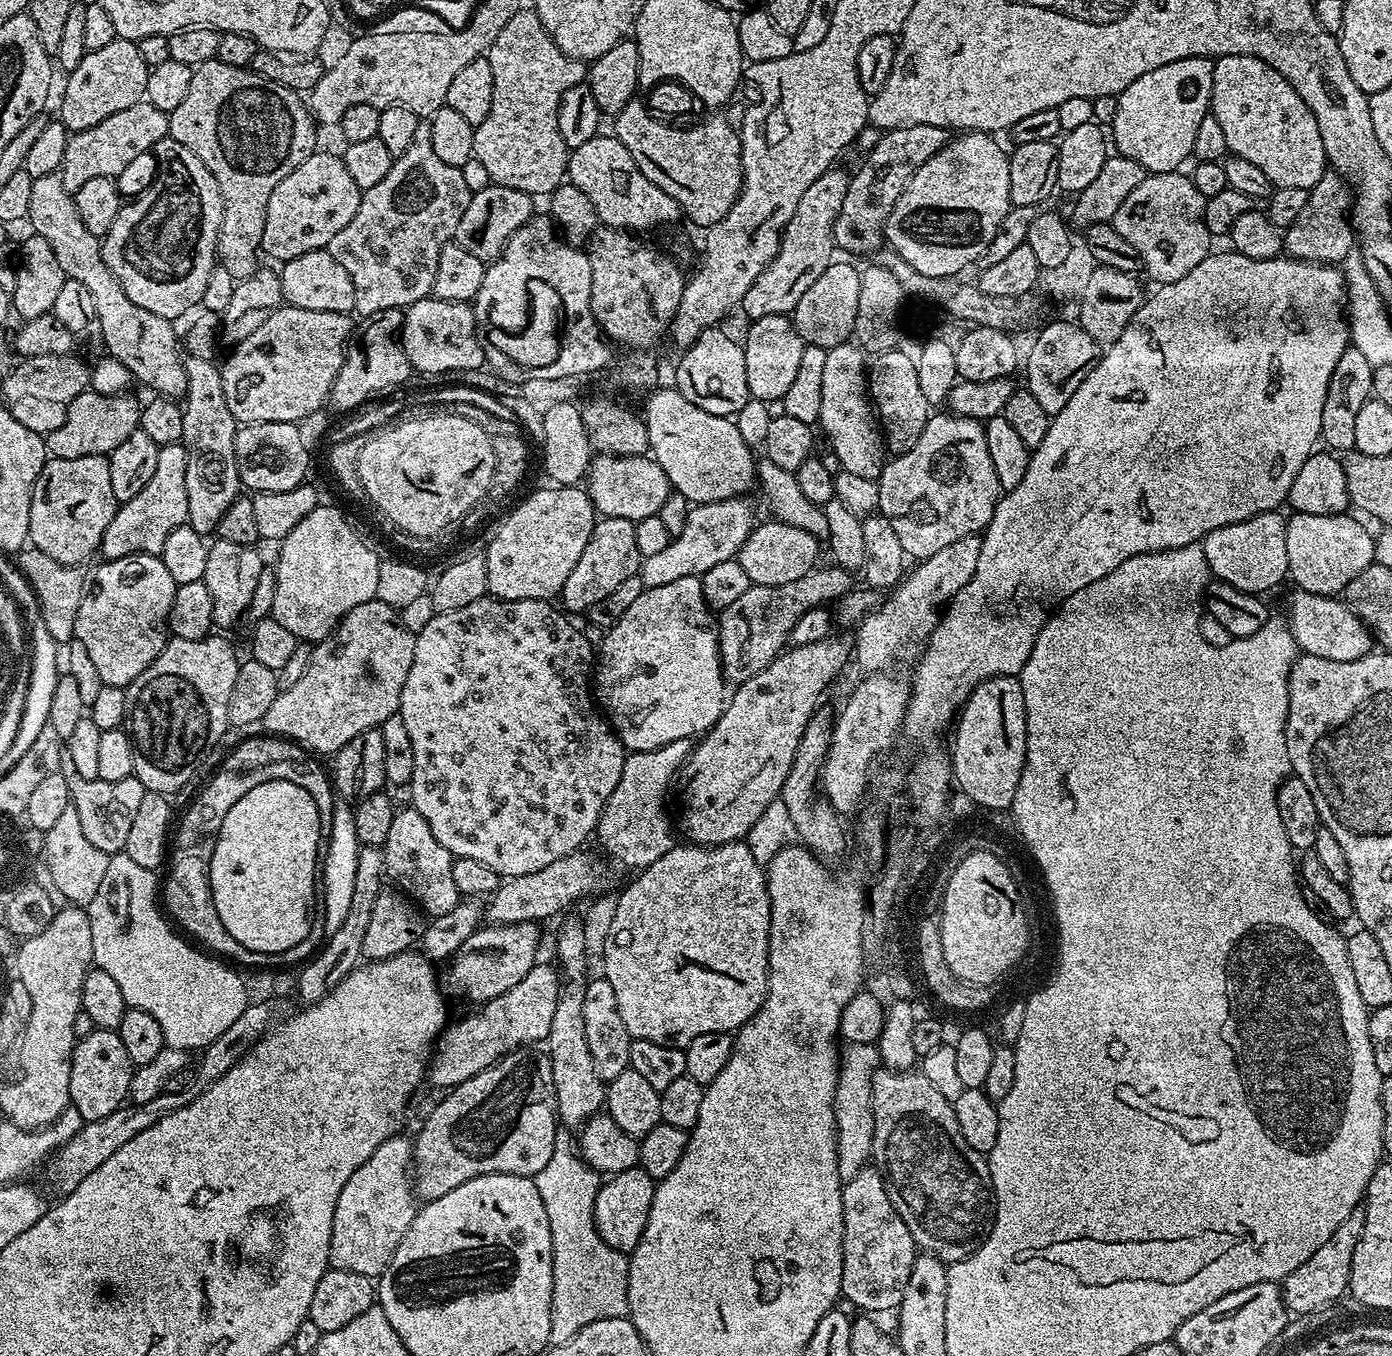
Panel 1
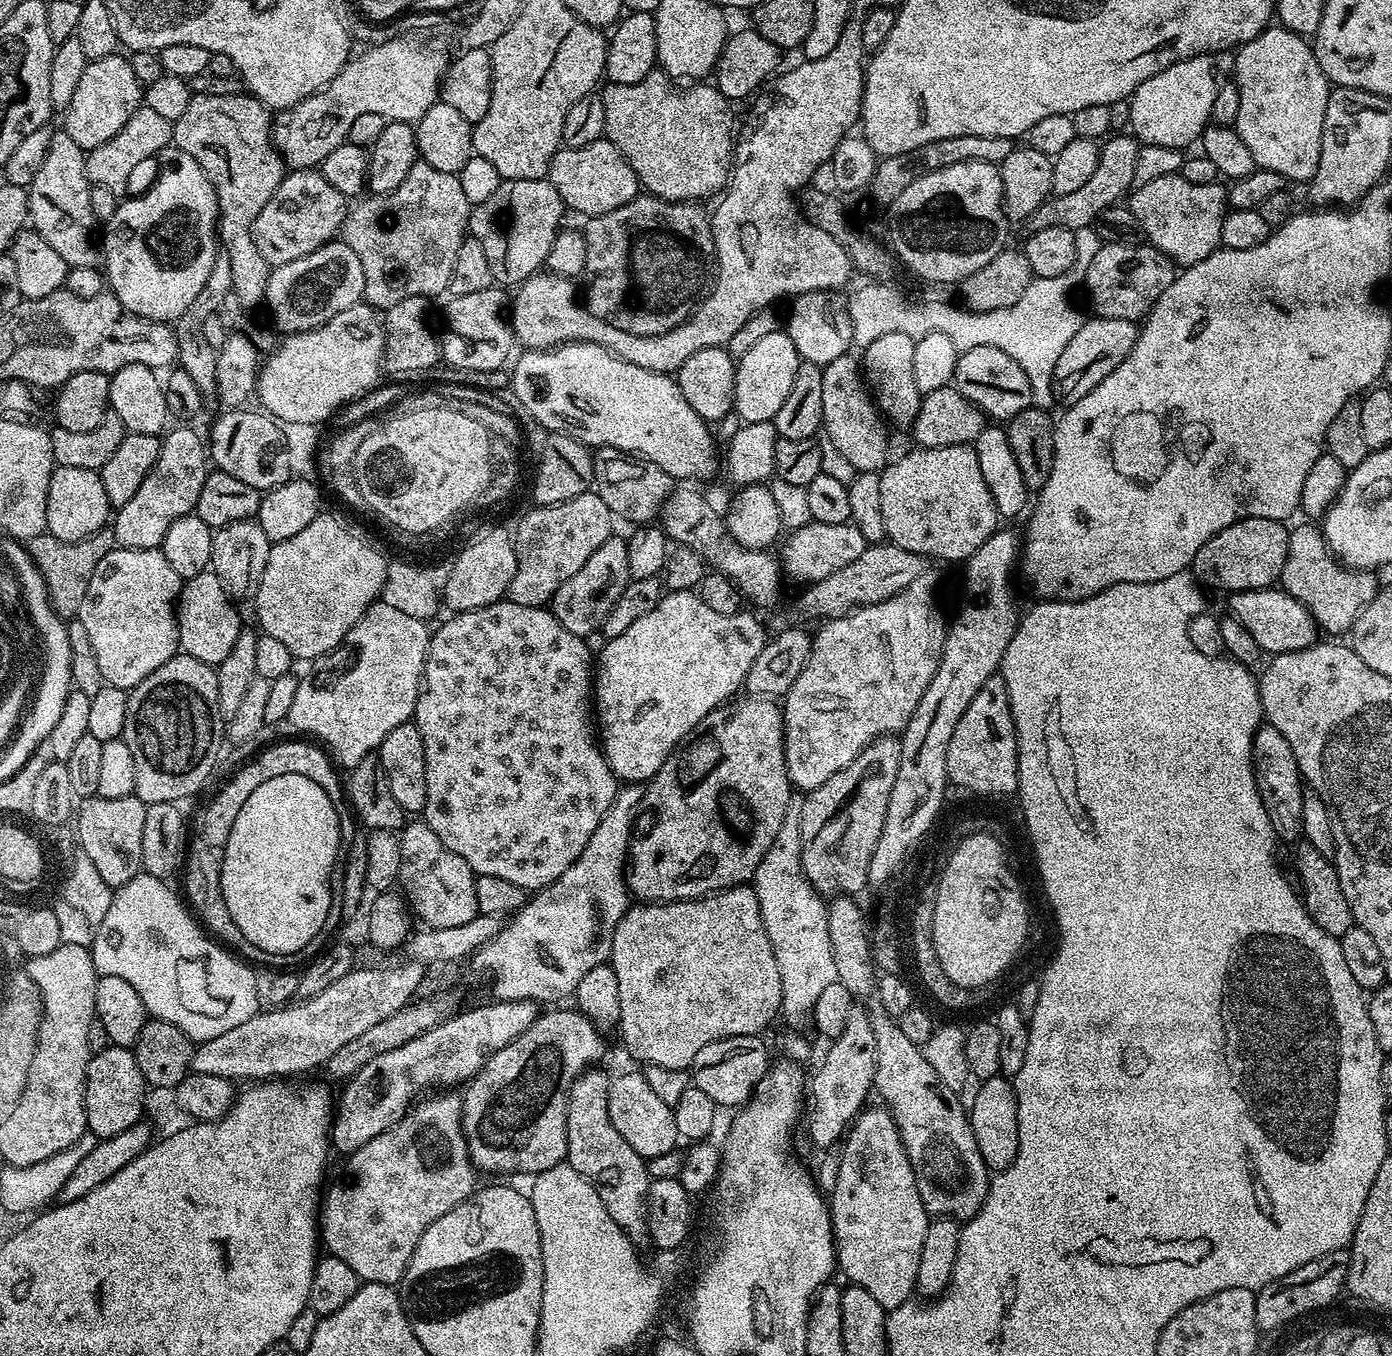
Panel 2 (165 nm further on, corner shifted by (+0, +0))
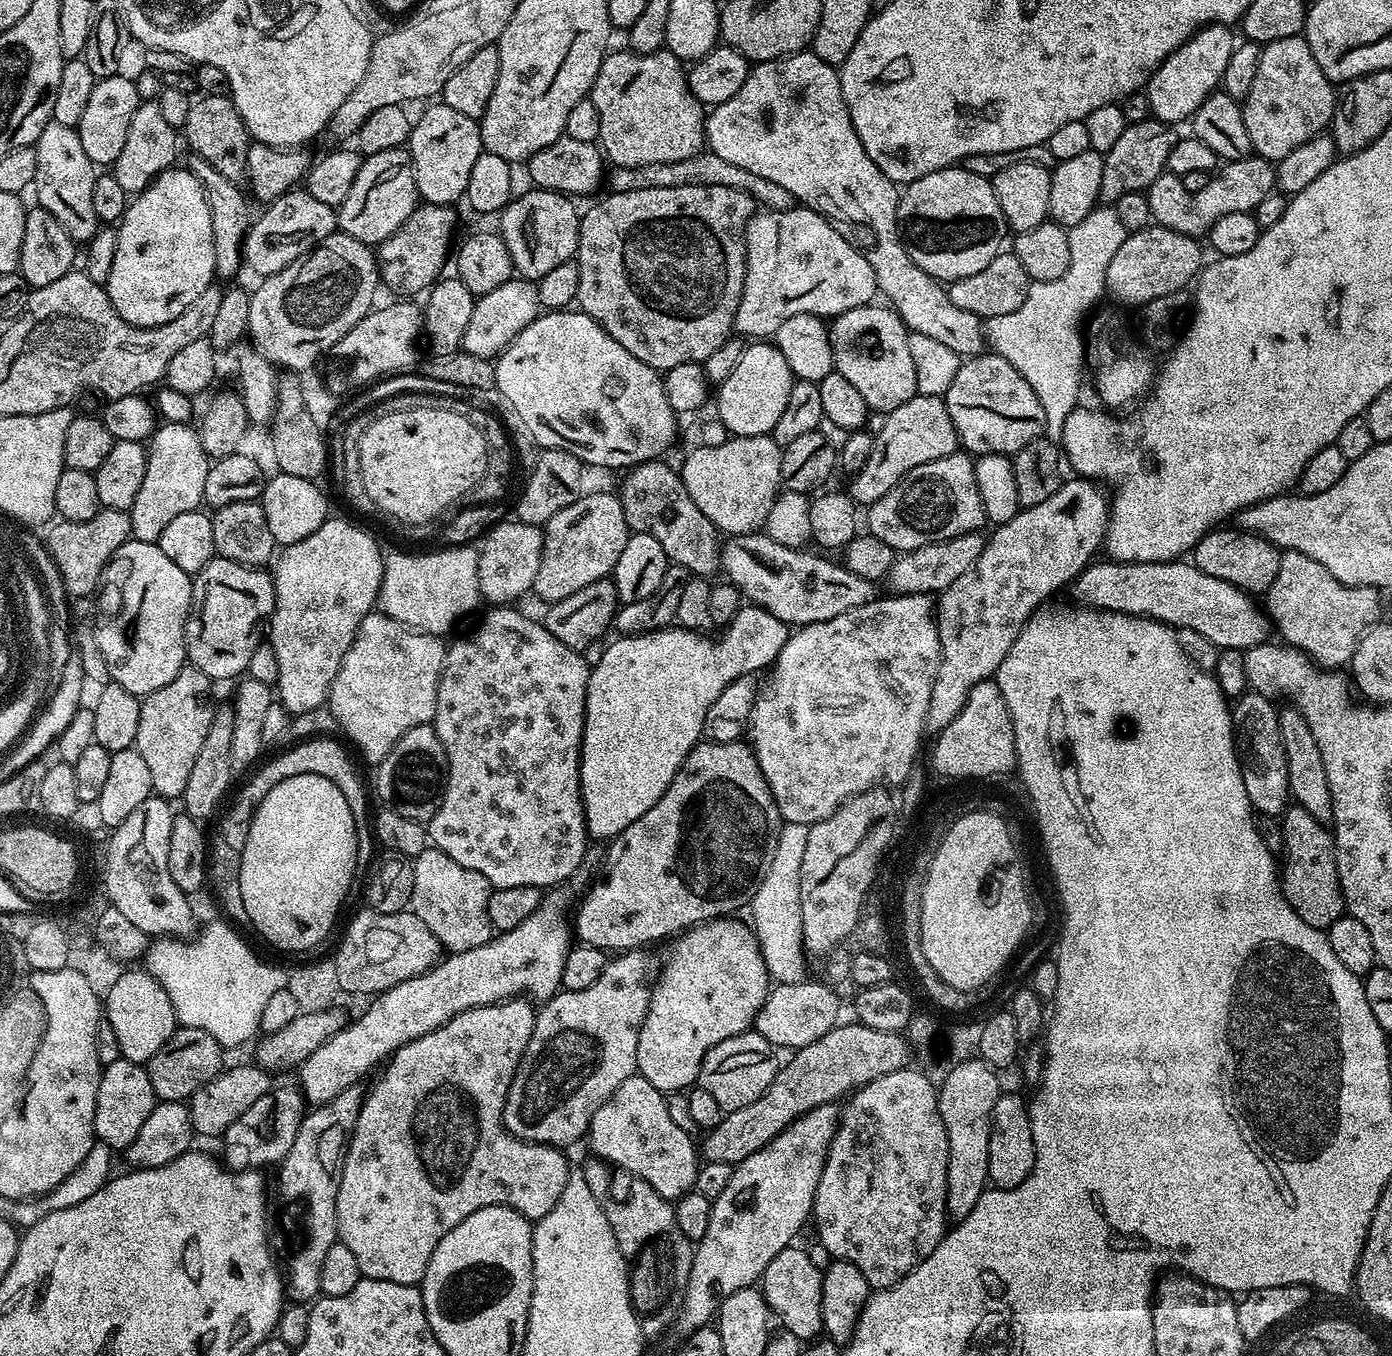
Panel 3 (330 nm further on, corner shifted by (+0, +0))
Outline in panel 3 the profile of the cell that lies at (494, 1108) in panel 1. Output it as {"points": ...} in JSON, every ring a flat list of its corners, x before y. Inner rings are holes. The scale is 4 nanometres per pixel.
{"points":[[628,950,617,958,609,959,604,972,586,990,563,990,556,993,537,1011,534,1034,520,1059,518,1070,512,1079,508,1097,504,1103,504,1124,512,1136,535,1144,549,1144,561,1150,567,1144,585,1139,588,1127,602,1102,636,1072,638,1036,640,1027,651,1006,656,960,648,950]]}

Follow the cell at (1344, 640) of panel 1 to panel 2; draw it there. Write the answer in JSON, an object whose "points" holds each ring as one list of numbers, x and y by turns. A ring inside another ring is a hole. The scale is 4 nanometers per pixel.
{"points":[[1279,587,1259,588,1256,592,1242,592,1231,597,1232,608,1230,615,1238,620,1243,628,1246,629,1254,638,1254,642,1258,642,1261,653,1275,654,1278,652,1293,652,1294,650,1302,650,1309,648,1314,642,1314,621,1310,613,1306,611,1303,604,1296,603,1293,596,1281,590]]}

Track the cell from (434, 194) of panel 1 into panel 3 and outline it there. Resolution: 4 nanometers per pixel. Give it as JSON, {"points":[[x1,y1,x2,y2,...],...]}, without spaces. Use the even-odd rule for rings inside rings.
{"points":[[421,203,406,218,406,222,402,222,402,226,398,226,398,230,394,230,394,234,390,234,378,246,378,271,383,287,388,287,392,292,401,292,401,297,416,298,416,295,427,293,437,280,441,279,444,263,449,263,450,248,448,252,448,243,452,240,452,231,456,228,456,211,455,207,446,204,425,204]]}

